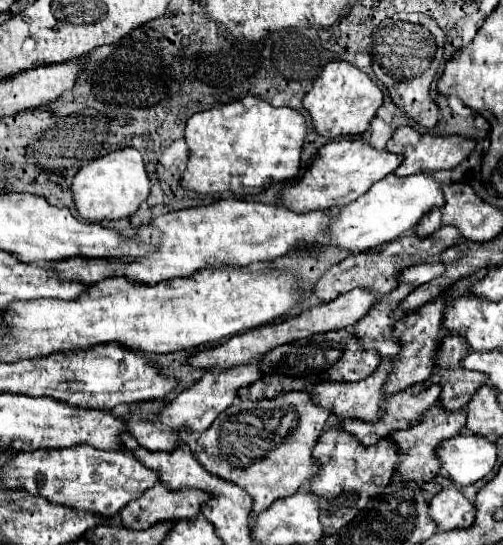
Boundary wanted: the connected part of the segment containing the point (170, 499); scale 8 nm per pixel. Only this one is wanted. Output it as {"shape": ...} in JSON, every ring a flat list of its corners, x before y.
{"shape":[[157,483,139,499,125,505,119,515,127,529,149,529,161,521,195,519,209,499,211,495,201,489,171,491,163,483]]}

